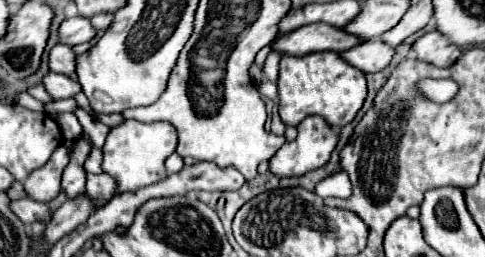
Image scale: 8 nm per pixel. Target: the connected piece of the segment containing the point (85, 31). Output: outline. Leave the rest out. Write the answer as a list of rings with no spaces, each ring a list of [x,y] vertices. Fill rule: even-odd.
[[[72,17],[60,25],[60,43],[66,43],[66,45],[92,41],[94,35],[96,35],[96,29],[86,17]]]

